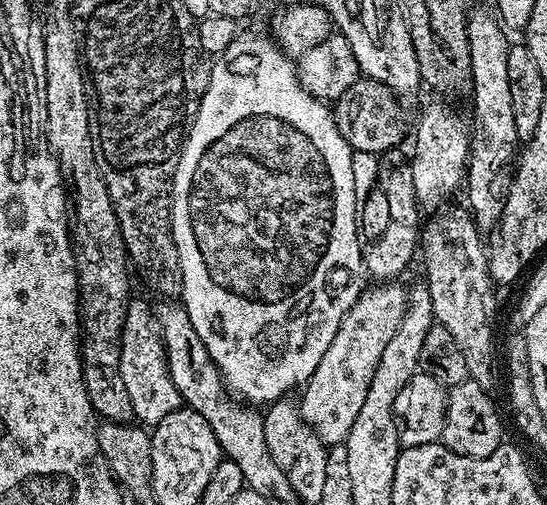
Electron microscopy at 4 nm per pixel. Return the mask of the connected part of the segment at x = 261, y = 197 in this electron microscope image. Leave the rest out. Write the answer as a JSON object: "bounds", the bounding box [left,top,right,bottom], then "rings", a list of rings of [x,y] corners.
{"bounds":[173,35,363,407],"rings":[[[238,35],[212,62],[209,70],[210,86],[203,95],[199,117],[191,129],[189,149],[183,151],[180,172],[175,175],[173,189],[173,237],[181,245],[183,266],[179,284],[180,304],[185,306],[191,327],[195,327],[199,339],[203,339],[211,359],[217,364],[218,371],[225,379],[226,389],[234,397],[254,407],[282,400],[289,395],[285,393],[291,392],[297,384],[300,386],[308,382],[315,367],[319,367],[319,359],[323,359],[327,347],[331,347],[331,339],[335,339],[335,331],[339,331],[343,315],[363,292],[363,241],[359,236],[355,175],[351,175],[354,150],[340,134],[332,108],[311,96],[298,78],[296,64],[268,36],[265,37]]]}

